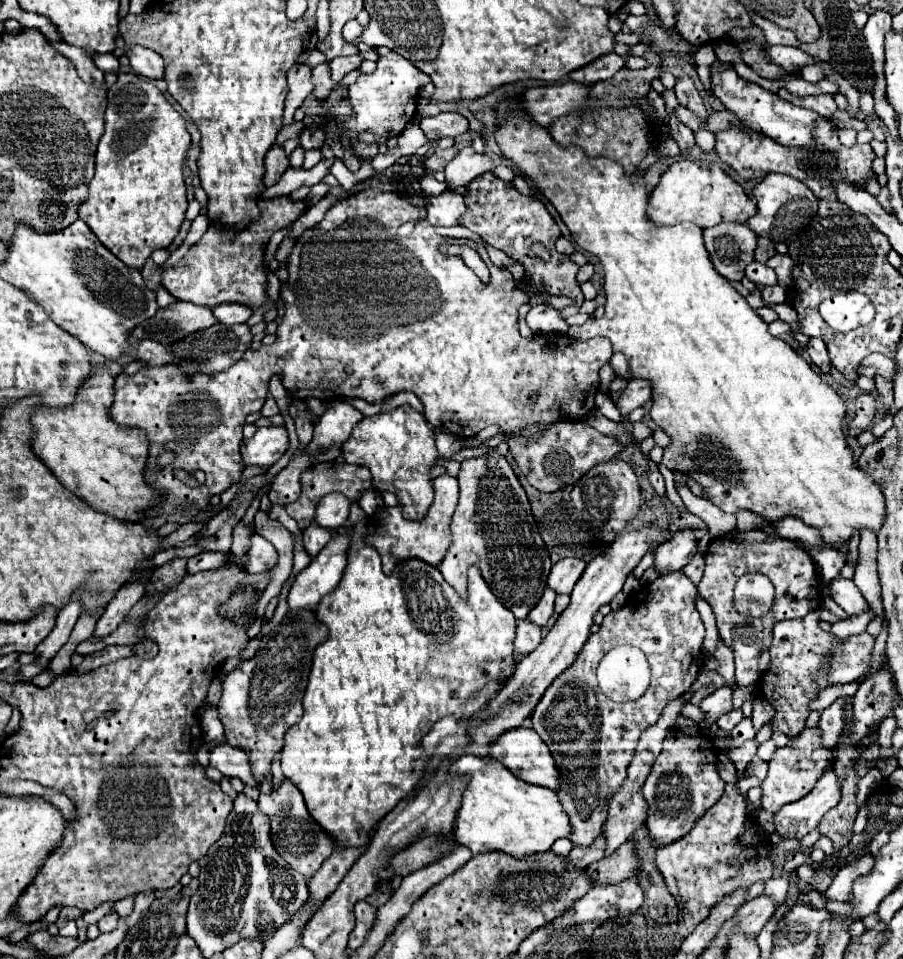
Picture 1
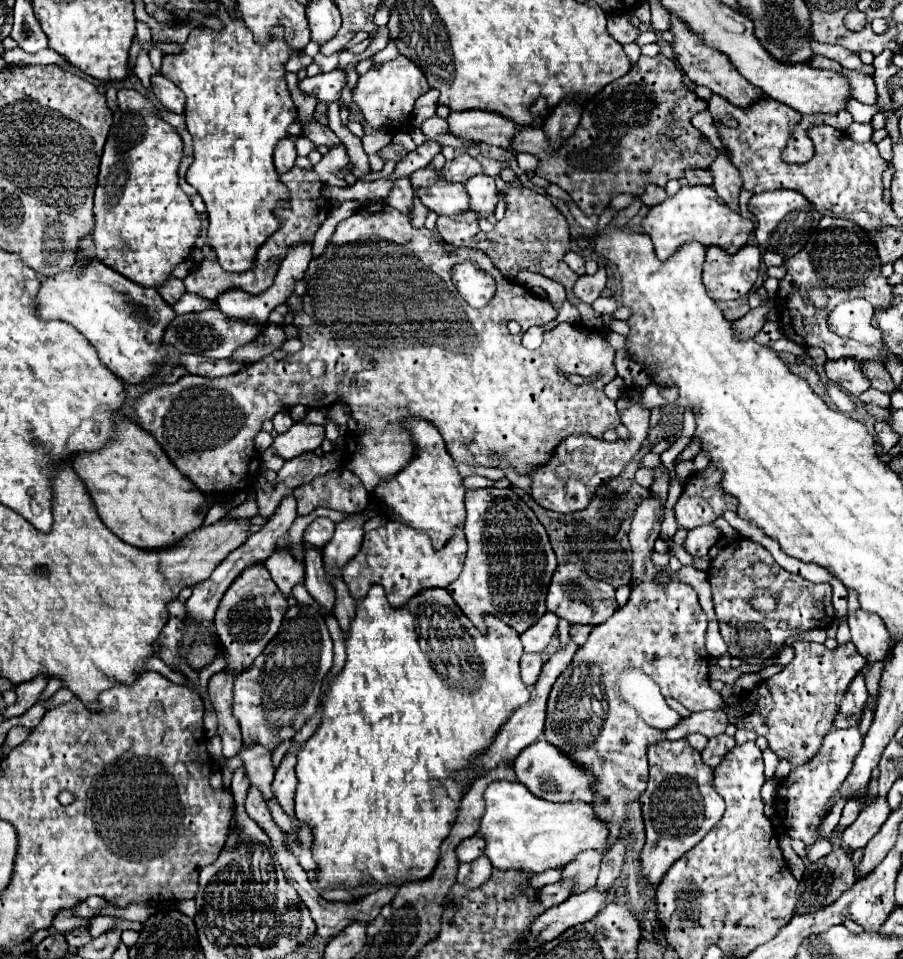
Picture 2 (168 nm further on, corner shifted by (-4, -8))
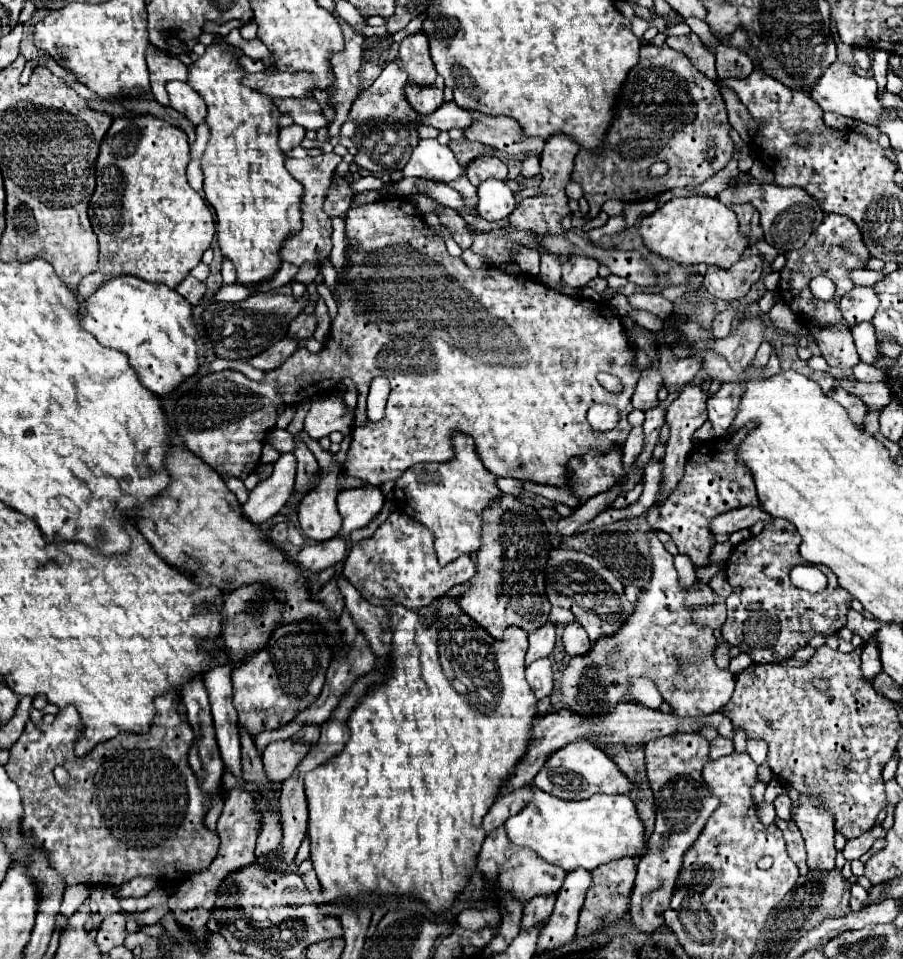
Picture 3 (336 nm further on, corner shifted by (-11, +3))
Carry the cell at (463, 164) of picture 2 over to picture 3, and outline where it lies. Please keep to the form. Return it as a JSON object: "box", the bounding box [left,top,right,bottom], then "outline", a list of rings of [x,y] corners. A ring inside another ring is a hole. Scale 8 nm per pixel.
{"box":[467,157,507,187],"outline":[[[481,157],[471,163],[471,167],[467,169],[467,177],[475,187],[487,181],[487,177],[507,181],[507,165],[497,157]]]}

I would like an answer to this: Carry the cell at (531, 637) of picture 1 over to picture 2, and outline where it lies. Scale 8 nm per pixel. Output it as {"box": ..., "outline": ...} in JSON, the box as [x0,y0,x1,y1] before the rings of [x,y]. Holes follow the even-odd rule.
{"box":[520,654,542,686],"outline":[[[524,654],[520,660],[522,668],[522,680],[526,686],[532,686],[540,674],[542,668],[542,656],[540,654]]]}

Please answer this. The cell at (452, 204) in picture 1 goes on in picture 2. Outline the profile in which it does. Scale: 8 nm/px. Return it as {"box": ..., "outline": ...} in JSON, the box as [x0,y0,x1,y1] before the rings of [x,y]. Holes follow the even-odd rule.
{"box":[410,168,470,218],"outline":[[[430,168],[416,170],[410,176],[410,180],[412,180],[412,186],[416,188],[416,194],[420,196],[422,204],[428,210],[434,210],[438,216],[454,218],[454,216],[470,210],[470,200],[468,200],[468,194],[464,192],[462,184],[442,182],[440,174],[430,172]]]}

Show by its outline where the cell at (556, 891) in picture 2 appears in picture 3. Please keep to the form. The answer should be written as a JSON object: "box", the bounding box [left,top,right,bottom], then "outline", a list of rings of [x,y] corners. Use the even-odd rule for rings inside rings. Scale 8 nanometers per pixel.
{"box":[521,897,555,929],"outline":[[[535,897],[535,899],[531,899],[523,909],[521,927],[531,929],[531,925],[539,925],[539,921],[547,921],[549,915],[553,913],[553,905],[555,905],[555,897]]]}

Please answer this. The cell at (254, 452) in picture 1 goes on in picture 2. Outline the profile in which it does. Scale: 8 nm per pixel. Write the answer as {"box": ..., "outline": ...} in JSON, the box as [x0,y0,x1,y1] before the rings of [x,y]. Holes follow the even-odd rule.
{"box":[272,422,324,460],"outline":[[[296,422],[288,432],[278,434],[274,438],[272,448],[276,454],[280,454],[282,460],[290,460],[304,452],[316,450],[322,444],[322,440],[324,440],[324,426]]]}

